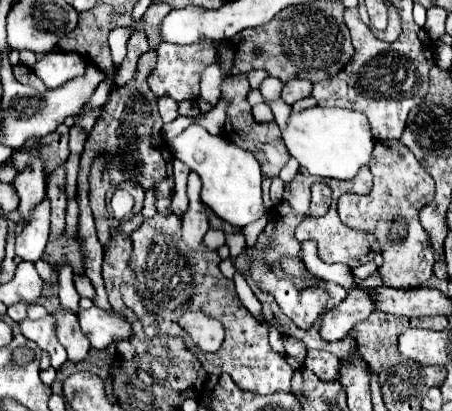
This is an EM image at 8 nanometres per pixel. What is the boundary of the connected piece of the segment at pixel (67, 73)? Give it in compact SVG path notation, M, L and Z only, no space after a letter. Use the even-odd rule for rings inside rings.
M49 52L35 64L35 74L43 80L49 90L63 86L69 80L75 80L85 74L87 62L77 52Z

